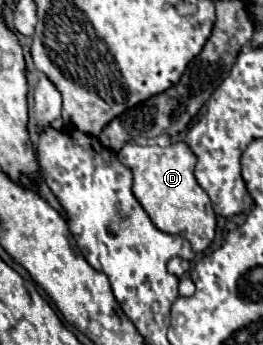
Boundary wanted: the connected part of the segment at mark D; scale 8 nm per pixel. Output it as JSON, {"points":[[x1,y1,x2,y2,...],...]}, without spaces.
{"points":[[182,141,170,143,168,147,140,147,136,143,126,143,116,155,122,161,122,165,126,165,132,171,132,193,144,207,152,223,164,233,180,233,184,239,190,241,194,253,208,249,216,231,216,215,212,211,210,197,194,177,194,165,198,159,194,157,194,153,190,153,190,147]]}

